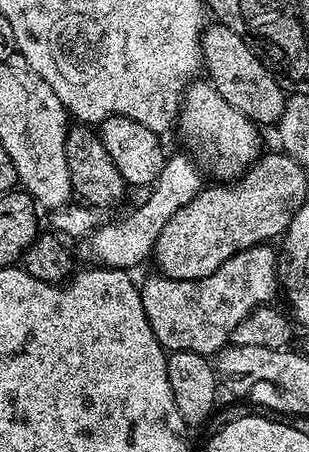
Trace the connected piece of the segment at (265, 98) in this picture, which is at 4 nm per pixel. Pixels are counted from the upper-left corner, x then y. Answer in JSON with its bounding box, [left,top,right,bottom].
[202,23,286,126]

